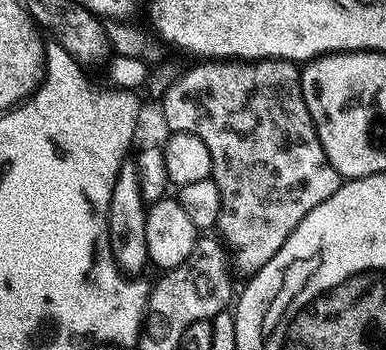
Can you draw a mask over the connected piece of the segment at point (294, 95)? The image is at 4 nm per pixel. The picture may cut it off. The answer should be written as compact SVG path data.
M208 60L198 65L202 66L194 67L187 74L186 71L179 73L175 82L166 90L166 94L160 99L162 118L166 121L167 131L175 134L180 132L195 134L200 136L200 140L204 140L204 144L208 144L208 152L212 156L210 173L220 188L222 197L222 211L218 217L217 229L222 230L221 237L231 247L234 245L238 249L237 269L239 266L244 272L243 275L249 276L255 274L260 268L264 268L264 264L268 264L268 260L272 260L272 256L276 256L276 252L280 252L284 240L288 240L288 236L292 236L292 232L300 224L300 220L304 220L304 216L308 216L308 212L312 212L312 208L316 208L321 202L328 200L328 196L335 194L341 188L344 179L336 172L336 168L332 168L332 164L320 144L320 136L316 132L314 121L308 112L308 104L304 104L300 70L295 63L281 60Z

